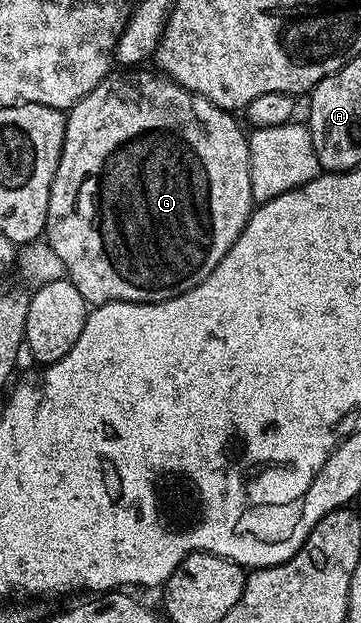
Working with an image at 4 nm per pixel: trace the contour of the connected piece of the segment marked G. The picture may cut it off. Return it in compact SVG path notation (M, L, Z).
M122 69L119 75L107 75L99 81L96 89L92 89L79 103L69 108L64 145L50 186L44 241L54 250L56 257L60 257L60 261L66 266L66 275L70 282L76 285L80 297L84 297L90 305L159 303L198 287L200 281L204 281L204 277L208 277L212 269L216 269L224 253L228 253L228 249L240 237L256 203L250 184L248 135L247 132L242 132L241 125L234 120L235 116L231 112L223 111L203 95L184 89L169 75L142 70L146 69Z

